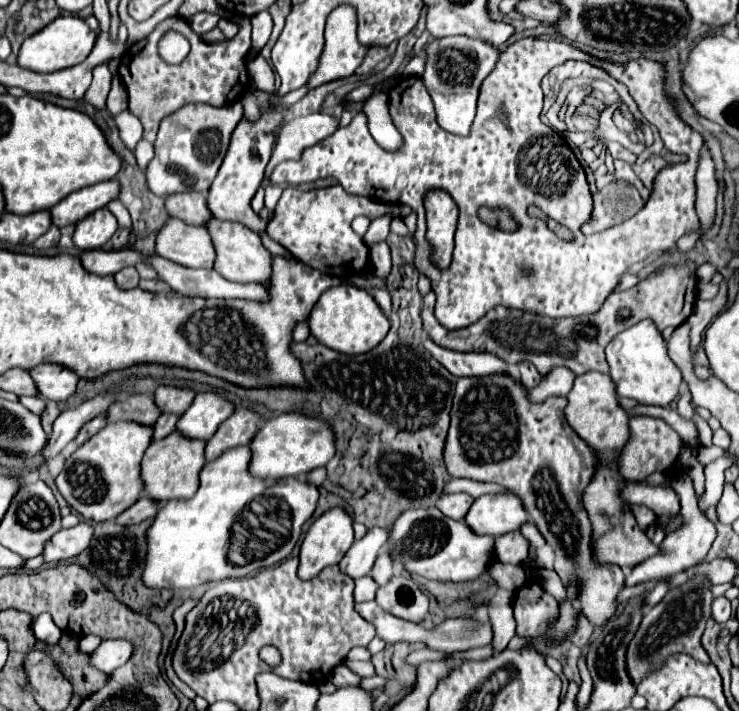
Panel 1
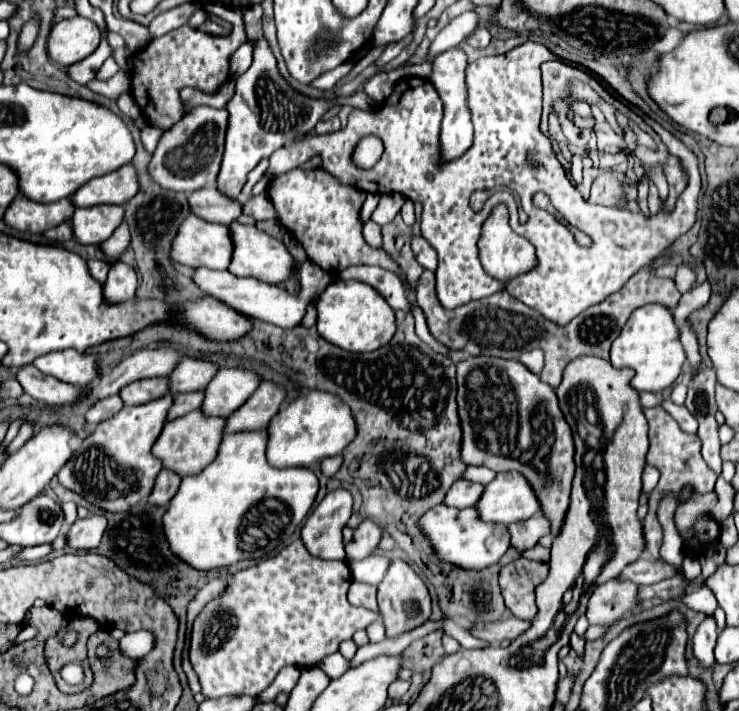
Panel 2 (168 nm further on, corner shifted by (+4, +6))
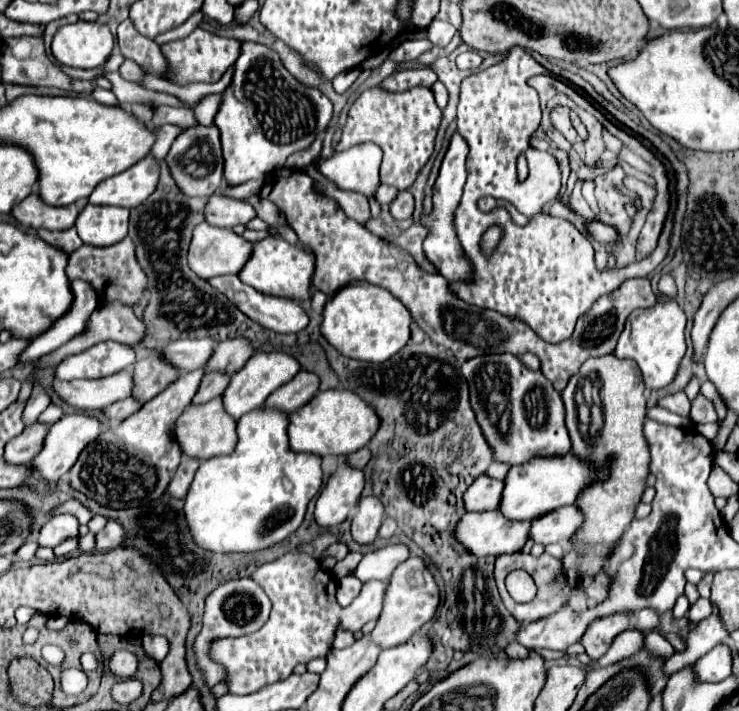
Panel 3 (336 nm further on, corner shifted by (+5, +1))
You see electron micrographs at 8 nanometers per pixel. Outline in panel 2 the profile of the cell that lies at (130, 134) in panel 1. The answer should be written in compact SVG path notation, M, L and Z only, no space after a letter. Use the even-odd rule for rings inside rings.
M127 92L127 94L121 94L119 98L117 98L117 106L119 106L119 110L125 114L125 116L129 116L131 120L137 120L139 116L141 116L141 110L139 110L139 106L135 104L135 100L133 100L133 96Z

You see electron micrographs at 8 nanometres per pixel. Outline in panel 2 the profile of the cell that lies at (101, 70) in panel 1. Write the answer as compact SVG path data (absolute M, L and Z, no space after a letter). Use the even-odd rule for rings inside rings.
M107 58L101 66L101 70L97 72L97 80L109 80L117 72L119 72L119 64L113 58Z

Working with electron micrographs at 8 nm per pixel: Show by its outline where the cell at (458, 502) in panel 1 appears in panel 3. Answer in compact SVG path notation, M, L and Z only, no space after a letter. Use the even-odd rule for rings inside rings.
M480 475L464 493L466 511L490 511L500 507L500 491L504 491L504 481Z

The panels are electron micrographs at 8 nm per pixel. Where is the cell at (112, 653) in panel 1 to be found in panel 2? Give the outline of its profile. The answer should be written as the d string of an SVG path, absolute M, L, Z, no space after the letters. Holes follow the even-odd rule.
M147 630L125 634L125 636L119 640L119 650L121 650L121 654L125 654L127 658L141 658L141 656L145 656L151 648L153 648L153 634L147 632Z

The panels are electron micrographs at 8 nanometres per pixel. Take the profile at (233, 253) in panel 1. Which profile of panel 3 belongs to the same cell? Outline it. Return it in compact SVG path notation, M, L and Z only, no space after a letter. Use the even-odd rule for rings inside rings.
M266 237L266 239L256 243L252 259L240 271L240 279L244 279L246 285L254 287L260 293L304 303L304 301L310 301L310 295L312 295L310 293L310 285L312 285L314 265L316 265L314 251L306 251L302 247L290 245L284 239Z

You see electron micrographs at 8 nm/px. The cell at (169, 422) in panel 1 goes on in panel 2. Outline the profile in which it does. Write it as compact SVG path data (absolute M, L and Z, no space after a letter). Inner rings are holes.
M203 390L199 392L189 392L189 394L177 394L173 398L173 404L167 412L167 420L173 420L173 418L179 418L179 416L185 416L189 412L193 412L195 408L201 406L201 400L203 400Z

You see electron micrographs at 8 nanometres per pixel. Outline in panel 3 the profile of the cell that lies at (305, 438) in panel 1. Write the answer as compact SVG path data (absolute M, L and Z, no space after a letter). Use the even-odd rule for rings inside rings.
M330 389L320 391L312 399L312 403L304 405L302 409L290 413L290 447L300 453L316 453L316 455L350 455L372 439L372 435L380 427L380 417L370 403L364 403L354 391L344 389Z

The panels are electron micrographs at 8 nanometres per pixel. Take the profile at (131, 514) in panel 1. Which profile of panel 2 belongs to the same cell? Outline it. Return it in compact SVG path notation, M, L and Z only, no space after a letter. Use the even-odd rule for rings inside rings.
M161 470L147 502L153 502L153 506L165 506L175 496L179 484L181 484L181 478L177 474L173 474L169 470Z

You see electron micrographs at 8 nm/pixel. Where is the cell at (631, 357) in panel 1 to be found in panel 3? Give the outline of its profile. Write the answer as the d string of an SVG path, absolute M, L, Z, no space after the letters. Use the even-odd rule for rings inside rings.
M664 301L664 303L656 303L650 309L634 311L626 319L626 327L618 339L614 353L620 359L634 359L638 363L648 389L662 389L668 383L672 383L680 359L684 357L686 351L684 327L686 327L686 315L676 301Z

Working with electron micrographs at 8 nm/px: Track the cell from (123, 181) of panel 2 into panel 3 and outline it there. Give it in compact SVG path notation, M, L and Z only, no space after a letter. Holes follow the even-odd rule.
M148 155L124 173L102 181L88 199L94 205L116 205L132 209L144 203L144 199L148 199L148 195L156 191L158 179L160 165L152 155Z

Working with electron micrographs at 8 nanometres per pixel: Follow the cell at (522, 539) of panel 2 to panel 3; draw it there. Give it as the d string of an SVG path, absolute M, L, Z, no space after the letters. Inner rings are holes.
M560 507L556 511L550 511L548 515L542 515L540 519L532 521L530 539L542 545L550 543L568 543L570 537L580 529L580 523L584 521L582 511L572 507Z

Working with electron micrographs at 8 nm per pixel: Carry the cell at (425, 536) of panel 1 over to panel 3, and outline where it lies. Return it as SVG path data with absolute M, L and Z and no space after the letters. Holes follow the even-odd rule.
M500 511L466 513L458 527L456 539L474 555L502 555L516 553L528 541L530 523L512 523Z

